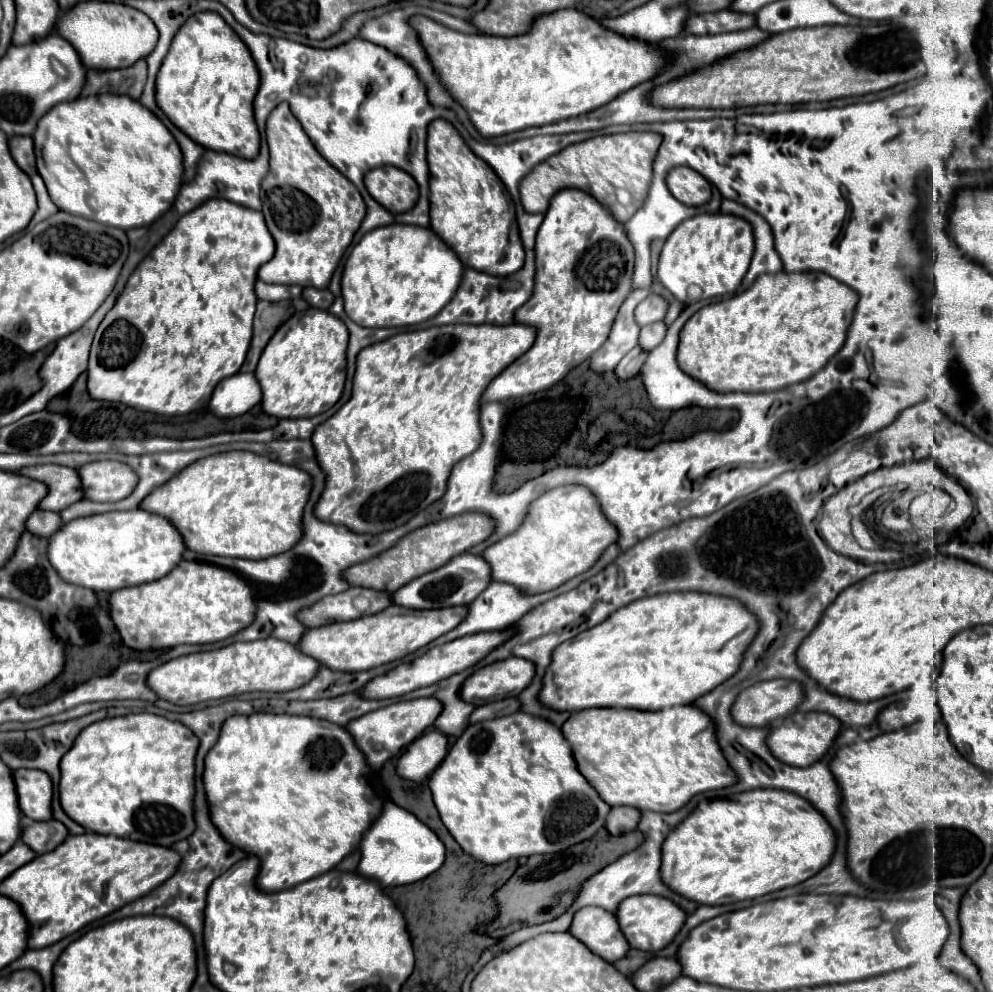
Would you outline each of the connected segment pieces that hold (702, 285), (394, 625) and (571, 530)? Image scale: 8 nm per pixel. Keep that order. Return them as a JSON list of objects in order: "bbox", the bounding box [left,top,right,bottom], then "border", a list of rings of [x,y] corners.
[{"bbox":[657,213,753,303],"border":[[[701,213],[679,223],[667,237],[659,253],[657,279],[681,303],[689,301],[689,285],[697,285],[703,299],[731,295],[741,285],[741,279],[749,269],[753,249],[753,229],[745,219],[727,213]]]},{"bbox":[299,605,467,671],"border":[[[391,605],[381,613],[367,615],[357,621],[341,621],[309,629],[303,635],[299,649],[335,671],[367,671],[397,661],[449,633],[453,627],[457,627],[457,623],[461,623],[461,619],[465,619],[465,611],[467,607],[445,607],[445,611],[413,611]]]},{"bbox":[483,485,617,593],"border":[[[563,485],[553,489],[553,497],[533,501],[525,523],[509,537],[487,547],[483,557],[493,569],[493,581],[513,583],[525,593],[543,593],[593,567],[615,541],[617,529],[601,515],[591,491],[581,485]]]}]

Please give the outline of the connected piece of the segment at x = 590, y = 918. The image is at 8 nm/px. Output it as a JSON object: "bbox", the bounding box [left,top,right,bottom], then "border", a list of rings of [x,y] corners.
{"bbox":[569,907,631,963],"border":[[[585,907],[577,911],[569,931],[579,941],[583,941],[593,953],[611,963],[623,959],[631,949],[619,929],[615,913],[605,911],[601,907]]]}

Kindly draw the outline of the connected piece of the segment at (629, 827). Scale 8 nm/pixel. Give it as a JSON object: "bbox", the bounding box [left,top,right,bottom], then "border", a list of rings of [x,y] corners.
{"bbox":[607,807,641,835],"border":[[[613,807],[607,817],[607,829],[611,835],[621,835],[627,831],[635,831],[641,821],[641,811],[635,807]]]}

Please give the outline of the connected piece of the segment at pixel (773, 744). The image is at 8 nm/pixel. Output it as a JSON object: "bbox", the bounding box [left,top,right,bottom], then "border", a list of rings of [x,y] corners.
{"bbox":[767,711,843,767],"border":[[[797,711],[793,713],[793,717],[787,717],[785,723],[771,731],[771,735],[767,737],[767,745],[773,751],[773,755],[777,755],[777,759],[781,759],[783,763],[793,767],[807,767],[817,763],[833,747],[835,739],[841,733],[841,727],[843,727],[841,721],[829,713]]]}

